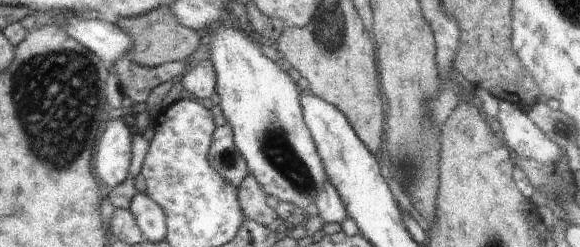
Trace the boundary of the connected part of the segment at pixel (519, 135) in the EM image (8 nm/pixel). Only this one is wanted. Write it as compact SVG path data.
M500 100L499 114L497 116L501 124L501 132L503 132L503 146L511 150L514 156L525 156L525 158L535 160L535 162L545 164L545 166L558 162L562 148L550 138L547 138L531 118L527 118L523 108L520 108L515 103L511 104L509 101Z

